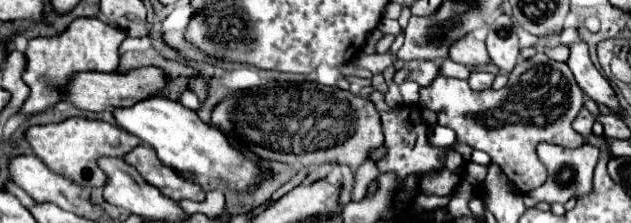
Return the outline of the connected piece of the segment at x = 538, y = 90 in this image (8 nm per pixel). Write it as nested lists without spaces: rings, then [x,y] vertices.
[[[543,52],[517,64],[509,74],[507,86],[501,90],[475,92],[469,88],[467,80],[437,76],[427,88],[419,88],[419,104],[433,110],[437,114],[437,124],[451,128],[457,134],[457,142],[487,152],[491,162],[499,164],[523,194],[539,188],[547,178],[545,166],[535,154],[535,146],[541,140],[565,148],[583,144],[583,136],[571,128],[571,122],[583,108],[583,92],[575,84],[569,66],[549,60]]]

